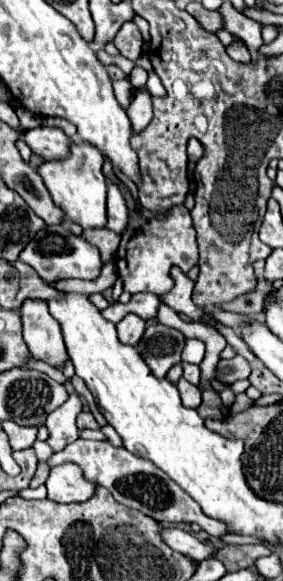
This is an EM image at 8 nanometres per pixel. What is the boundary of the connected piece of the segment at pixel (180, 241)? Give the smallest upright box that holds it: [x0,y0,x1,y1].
[112,180,198,294]

